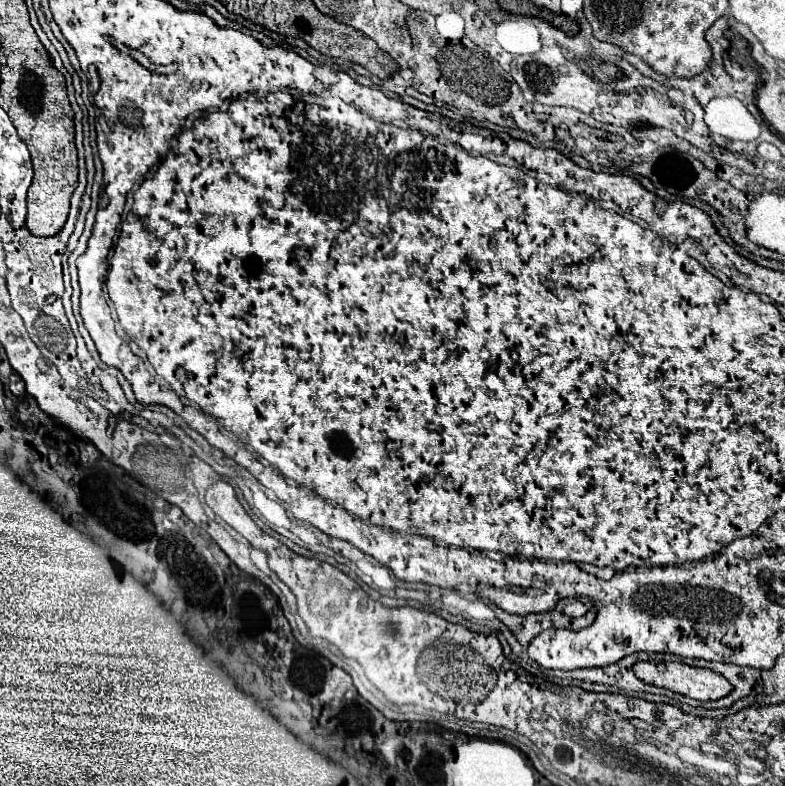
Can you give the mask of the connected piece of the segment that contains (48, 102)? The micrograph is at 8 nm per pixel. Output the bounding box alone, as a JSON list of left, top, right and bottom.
[7,66,77,236]

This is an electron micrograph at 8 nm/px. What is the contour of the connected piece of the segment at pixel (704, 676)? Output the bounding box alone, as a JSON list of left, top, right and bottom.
[633,662,733,700]

